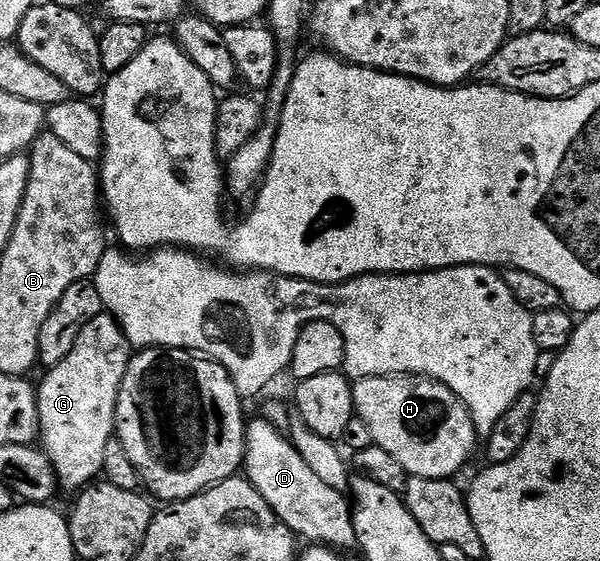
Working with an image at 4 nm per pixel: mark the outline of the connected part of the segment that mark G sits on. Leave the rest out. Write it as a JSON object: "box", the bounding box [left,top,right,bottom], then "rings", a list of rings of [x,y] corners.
{"box":[37,314,132,494],"rings":[[[103,314],[92,318],[84,330],[80,330],[80,338],[76,338],[76,346],[68,353],[68,358],[45,373],[42,385],[37,385],[38,394],[38,430],[40,447],[52,462],[58,483],[71,494],[95,483],[103,475],[105,450],[110,440],[115,439],[114,411],[116,398],[120,390],[120,382],[124,382],[124,370],[128,370],[128,362],[132,349],[124,330],[114,321],[113,316]]]}

